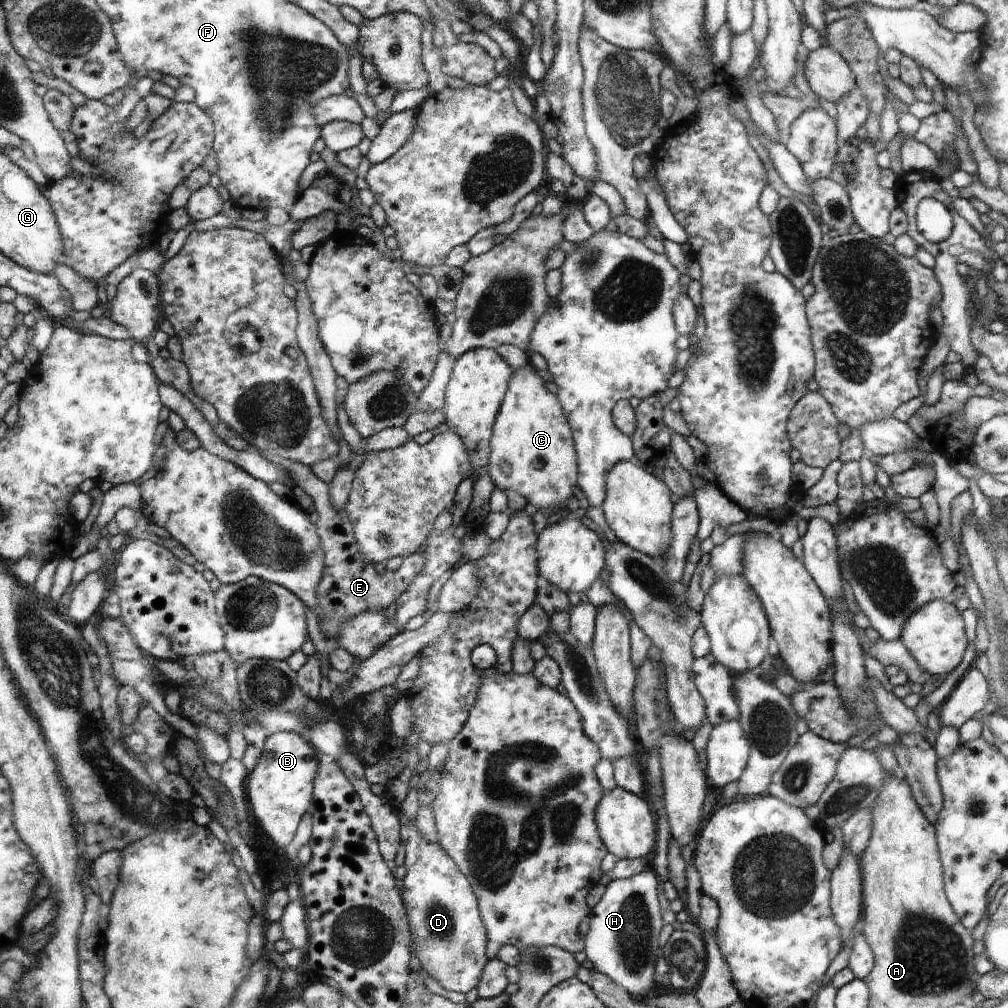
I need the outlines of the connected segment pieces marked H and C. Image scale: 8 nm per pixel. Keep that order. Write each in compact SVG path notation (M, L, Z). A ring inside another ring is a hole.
M642 871L625 879L614 879L607 884L602 898L590 912L590 928L585 939L585 953L588 960L592 962L594 970L609 976L634 999L637 996L644 996L650 990L654 980L654 964L660 957L658 936L662 928L662 914L660 914L660 904L656 894L658 879L654 871Z
M530 362L522 368L517 368L514 372L498 411L498 418L496 418L496 424L494 424L494 436L489 447L492 452L492 457L489 459L489 475L496 486L496 490L490 498L490 508L495 513L511 515L504 491L506 489L519 492L527 500L528 506L532 506L536 510L545 510L545 508L556 510L558 506L562 506L572 496L572 490L576 486L576 478L580 476L573 429L570 428L568 418L561 407L561 401L558 400L556 394L546 390L544 380L536 374L536 370L530 366ZM502 462L510 464L510 472L507 474L504 474L500 468Z

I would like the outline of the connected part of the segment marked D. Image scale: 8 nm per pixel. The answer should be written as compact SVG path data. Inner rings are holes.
M415 826L401 831L401 840L405 848L406 875L402 878L402 896L408 909L409 924L412 926L414 954L422 965L422 972L432 977L442 988L466 994L478 988L483 968L488 965L487 930L477 907L476 897L468 879L456 863L444 852L440 844L431 843L421 835Z

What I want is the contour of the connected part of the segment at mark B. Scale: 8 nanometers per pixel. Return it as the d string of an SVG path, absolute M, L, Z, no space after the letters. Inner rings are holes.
M276 731L265 740L262 756L247 779L247 798L252 804L256 824L279 849L290 844L308 804L313 802L312 782L316 784L318 770L316 752L300 733Z

